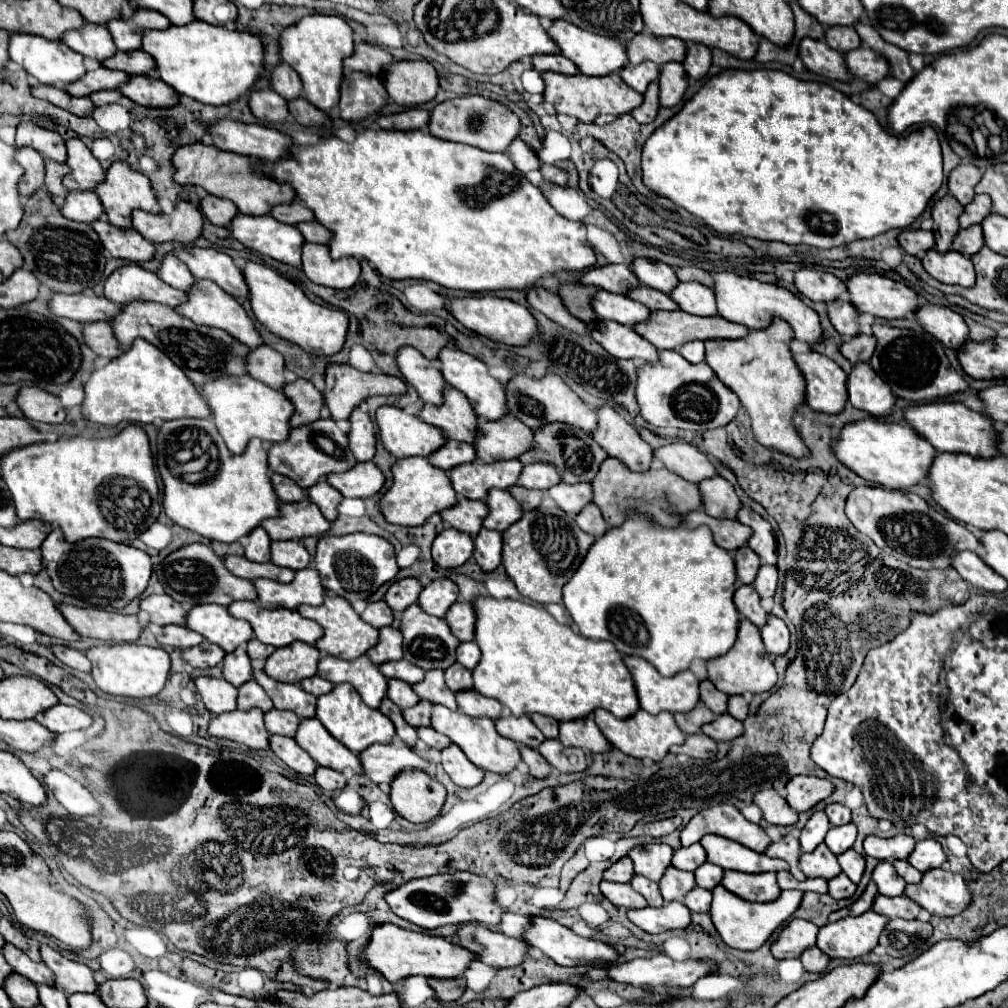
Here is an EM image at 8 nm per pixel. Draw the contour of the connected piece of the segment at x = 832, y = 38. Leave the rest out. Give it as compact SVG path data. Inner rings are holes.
M836 25L836 27L828 27L826 29L826 35L824 35L826 43L836 49L836 51L852 51L856 47L862 45L858 33L854 31L854 27L844 27L844 25Z

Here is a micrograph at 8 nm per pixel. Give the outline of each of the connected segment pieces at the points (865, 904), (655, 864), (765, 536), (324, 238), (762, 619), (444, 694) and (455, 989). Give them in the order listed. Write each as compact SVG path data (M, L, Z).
M870 881L868 887L864 889L864 893L862 893L850 907L844 907L844 909L840 909L840 911L834 911L834 913L830 915L830 921L838 921L838 919L848 917L848 915L862 915L864 911L868 911L868 909L872 907L872 901L874 901L876 893L878 893L878 891L876 891L876 883Z
M650 843L646 847L634 847L628 851L628 857L634 863L634 873L644 875L652 881L658 881L664 875L664 869L670 865L674 849L666 843Z
M742 507L738 521L748 525L752 529L752 539L748 539L748 547L756 551L756 555L762 559L762 563L776 563L776 539L772 533L772 525L764 521L756 511L750 507Z
M310 221L310 223L298 223L296 227L302 231L306 241L310 241L310 243L324 243L324 245L328 245L330 239L332 239L332 233L322 223Z
M740 585L734 591L734 605L740 615L750 619L754 625L762 627L766 623L766 611L760 605L760 597L752 585Z
M426 671L424 679L416 685L412 685L412 691L420 697L426 699L430 703L440 703L452 711L456 711L456 699L454 699L454 691L448 691L446 683L444 683L444 675L442 671Z
M430 977L428 983L436 991L440 1001L458 1001L462 997L462 993L466 991L466 979L464 977L458 977L458 979L436 979L436 977Z

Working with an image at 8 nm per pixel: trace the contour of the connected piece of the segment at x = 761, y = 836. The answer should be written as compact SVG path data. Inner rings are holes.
M728 803L708 807L698 815L694 815L690 823L682 829L680 841L682 845L692 845L700 841L700 837L706 833L722 835L758 853L762 853L770 845L770 837L764 833L764 829L744 819L744 815L734 805L728 805Z

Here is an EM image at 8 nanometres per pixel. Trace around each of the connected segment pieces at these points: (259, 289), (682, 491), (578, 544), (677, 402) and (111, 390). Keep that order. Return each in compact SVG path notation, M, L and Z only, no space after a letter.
M248 261L242 269L248 285L248 301L254 317L274 335L300 345L306 353L334 355L342 349L348 331L348 317L344 311L312 303L300 287L278 275L274 269Z
M604 459L600 465L600 471L596 473L596 479L592 481L594 491L594 503L602 509L604 519L610 525L620 525L630 509L640 509L644 513L650 513L656 521L660 521L666 527L680 525L680 519L694 509L700 509L702 499L696 485L684 481L682 477L670 473L668 469L648 469L644 473L630 471L624 463L618 459Z
M542 509L524 511L522 517L502 533L502 537L502 563L508 577L516 583L522 597L540 605L562 601L562 585L570 579L588 547L594 543L594 537L584 533L574 519L560 509L556 513Z
M660 351L658 363L642 365L636 389L642 417L656 427L708 431L728 425L740 409L740 399L720 383L706 363L692 365L678 351Z
M136 339L128 351L112 359L104 369L94 371L84 383L84 393L84 419L102 425L118 425L122 421L152 423L154 419L170 421L180 417L210 417L210 407L196 391L194 383L146 339Z

